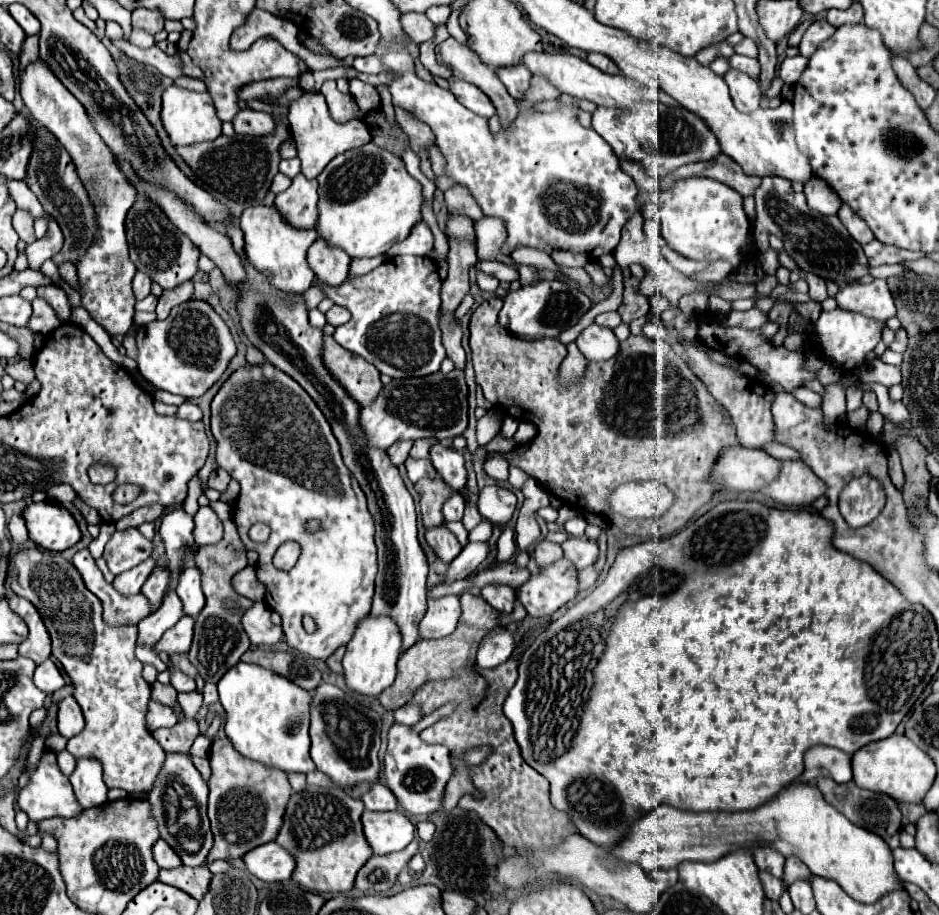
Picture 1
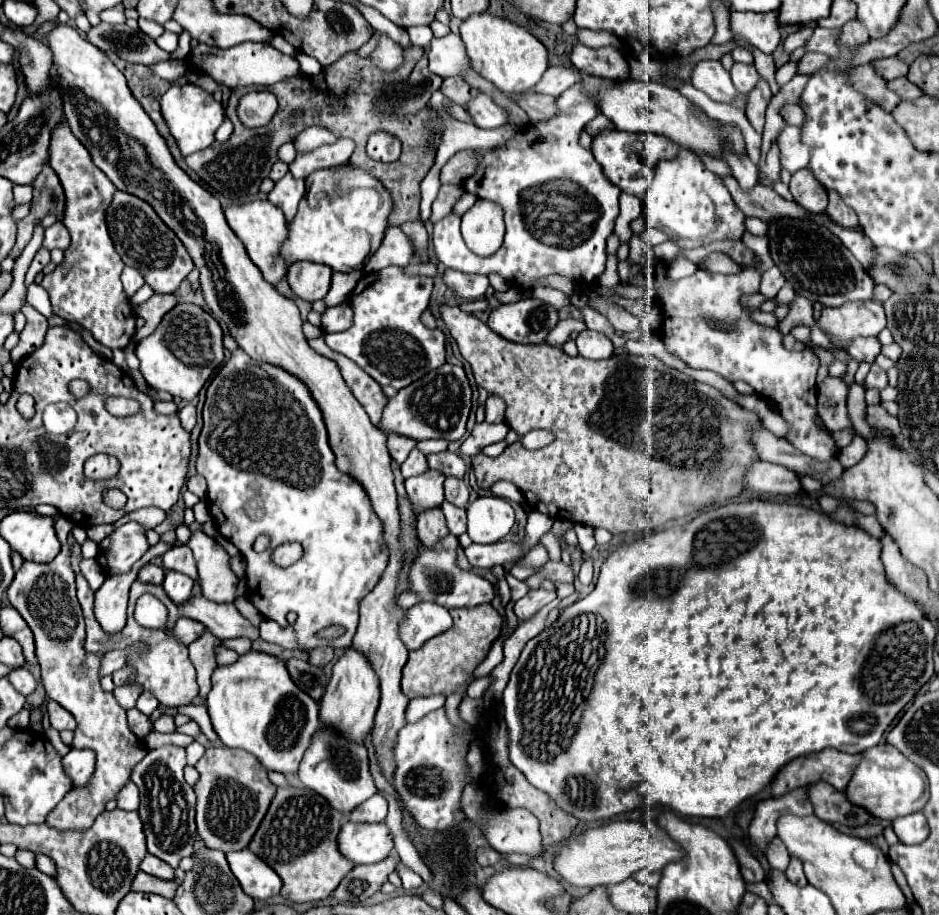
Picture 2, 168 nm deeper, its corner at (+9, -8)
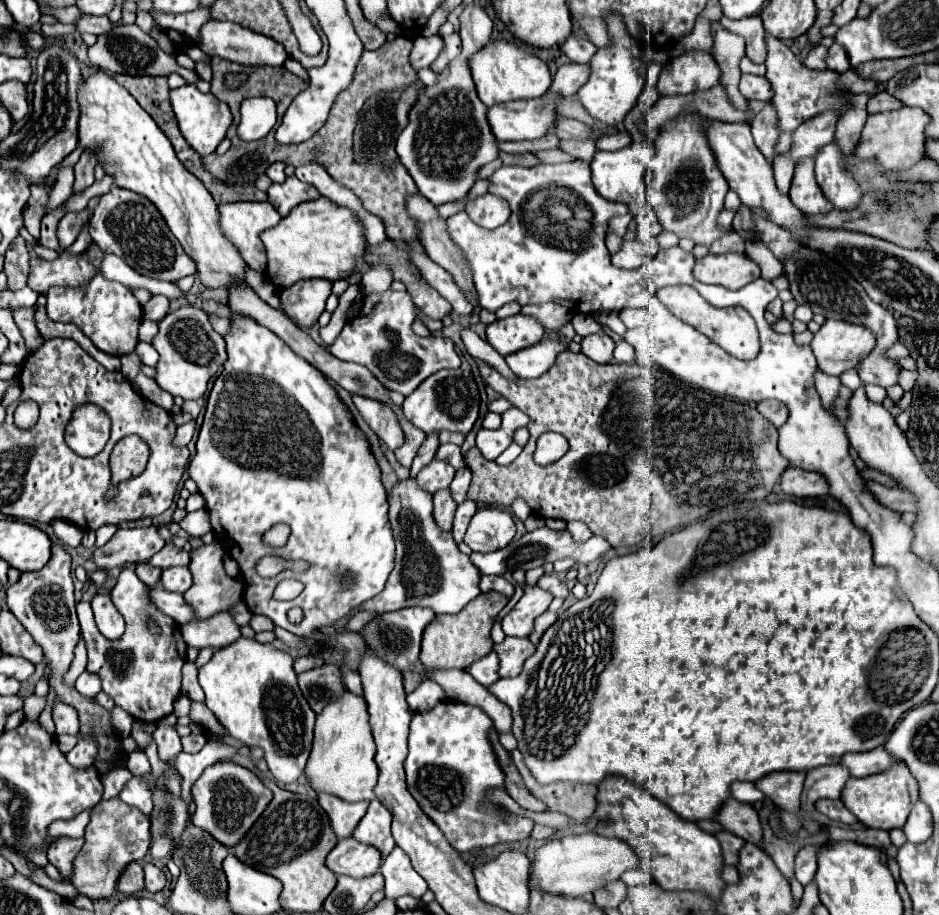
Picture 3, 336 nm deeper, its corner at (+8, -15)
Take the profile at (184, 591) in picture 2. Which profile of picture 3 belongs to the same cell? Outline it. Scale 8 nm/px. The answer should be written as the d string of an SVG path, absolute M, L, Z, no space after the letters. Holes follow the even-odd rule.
M172 566L172 568L166 568L166 570L162 572L160 582L162 582L162 586L168 588L170 592L182 594L184 590L188 590L188 588L192 586L190 568L188 568L188 566Z

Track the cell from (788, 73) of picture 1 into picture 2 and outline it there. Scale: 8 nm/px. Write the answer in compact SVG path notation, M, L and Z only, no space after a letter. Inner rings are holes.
M807 53L799 63L797 63L797 73L815 73L815 69L819 69L819 65L827 59L827 55L821 53Z

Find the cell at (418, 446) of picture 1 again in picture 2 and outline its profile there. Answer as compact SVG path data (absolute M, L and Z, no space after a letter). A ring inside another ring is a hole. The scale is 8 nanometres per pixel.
M431 439L431 441L419 441L419 443L417 443L417 449L419 449L421 453L429 455L429 453L445 451L447 445L449 445L449 441L435 441L435 439Z

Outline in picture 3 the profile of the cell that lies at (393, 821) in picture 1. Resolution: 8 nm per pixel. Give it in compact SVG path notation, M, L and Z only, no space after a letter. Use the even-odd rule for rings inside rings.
M354 838L340 840L332 852L326 856L326 866L336 874L346 874L352 878L366 878L378 872L380 852L368 844L360 844Z

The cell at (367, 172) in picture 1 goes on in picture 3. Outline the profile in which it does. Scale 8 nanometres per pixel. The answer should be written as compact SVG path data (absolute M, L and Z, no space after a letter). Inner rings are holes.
M324 196L292 208L286 218L262 232L260 240L264 242L268 258L266 276L280 290L292 286L298 280L324 278L334 282L340 278L348 278L352 272L366 270L362 258L366 240L360 220L352 210L340 208Z

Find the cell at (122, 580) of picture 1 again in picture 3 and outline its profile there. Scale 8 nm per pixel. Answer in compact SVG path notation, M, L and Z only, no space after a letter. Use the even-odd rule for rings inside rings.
M96 594L92 600L92 610L100 634L108 640L116 640L124 634L124 618L110 600L110 594Z

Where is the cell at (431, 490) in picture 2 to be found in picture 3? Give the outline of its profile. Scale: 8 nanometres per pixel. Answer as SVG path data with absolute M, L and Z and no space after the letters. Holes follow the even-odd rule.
M432 460L428 466L424 466L424 470L416 476L420 488L428 490L428 492L438 492L442 488L448 488L450 482L454 480L456 470L444 462L444 460Z

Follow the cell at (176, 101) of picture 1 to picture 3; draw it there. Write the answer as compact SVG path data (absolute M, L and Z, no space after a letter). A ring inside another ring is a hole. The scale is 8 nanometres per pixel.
M186 84L182 88L170 90L170 102L174 108L174 114L178 118L180 124L180 132L184 134L184 138L188 140L188 144L200 154L200 156L208 156L216 150L216 146L226 138L226 132L232 124L232 114L230 108L216 100L212 94L202 94L194 84Z

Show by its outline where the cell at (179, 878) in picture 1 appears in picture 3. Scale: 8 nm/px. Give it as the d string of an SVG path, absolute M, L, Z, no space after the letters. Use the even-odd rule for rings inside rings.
M134 862L134 864L128 864L124 868L124 872L120 874L118 878L118 892L130 896L130 894L138 894L144 890L144 872L142 872L142 864L140 862Z

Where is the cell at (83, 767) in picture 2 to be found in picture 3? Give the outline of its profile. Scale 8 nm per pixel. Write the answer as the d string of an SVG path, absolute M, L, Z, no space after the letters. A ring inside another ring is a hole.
M78 736L78 744L66 754L68 762L76 768L88 768L94 764L96 756L98 756L98 744L96 740L92 740L92 736Z

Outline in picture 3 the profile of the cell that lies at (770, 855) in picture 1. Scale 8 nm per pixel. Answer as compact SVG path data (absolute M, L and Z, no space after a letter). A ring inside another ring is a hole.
M842 764L832 768L816 768L806 774L806 784L802 792L802 810L814 812L814 802L820 798L840 798L840 792L850 778L850 772Z

